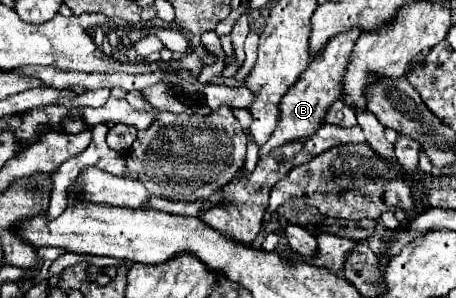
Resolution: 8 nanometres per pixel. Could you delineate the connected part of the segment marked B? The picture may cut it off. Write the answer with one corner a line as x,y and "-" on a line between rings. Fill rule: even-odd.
352,29
348,33
340,33
336,37
332,37
324,51
312,59
312,63
308,65
308,69
302,73
300,81
284,95
282,103
280,103
280,121
276,131
272,133
272,137
266,141
266,145
260,147
260,159
264,155
268,155
272,149
284,145
284,143
292,143
292,141
306,141
310,139
324,123
326,111
328,107
340,99
340,85
342,85
342,75
346,71
352,47
356,43
356,39
360,37
360,29

